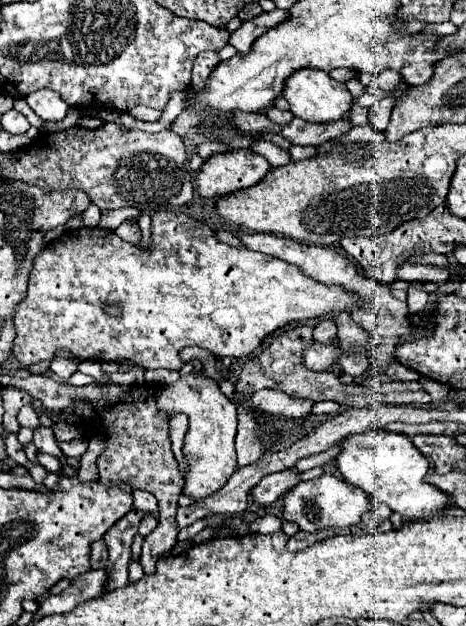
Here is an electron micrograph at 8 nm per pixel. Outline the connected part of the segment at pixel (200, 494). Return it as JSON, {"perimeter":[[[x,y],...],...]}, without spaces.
{"perimeter":[[[194,370],[186,376],[180,376],[176,382],[168,386],[156,388],[156,406],[166,414],[184,412],[190,418],[190,428],[184,438],[184,458],[190,466],[186,474],[186,488],[184,494],[202,500],[216,490],[220,490],[226,480],[236,470],[236,452],[234,452],[234,438],[236,438],[236,424],[238,412],[236,406],[220,392],[218,382],[206,376],[202,370]]]}

